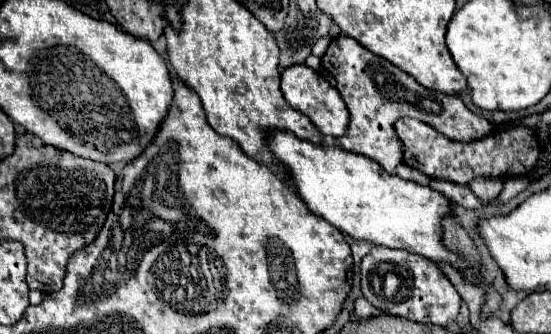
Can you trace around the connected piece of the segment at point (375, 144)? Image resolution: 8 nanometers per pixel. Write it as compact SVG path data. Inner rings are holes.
M341 34L335 40L331 40L321 62L323 62L323 68L331 72L333 78L337 80L337 90L343 96L351 114L347 132L341 138L337 138L339 146L347 152L373 158L387 172L395 172L395 168L403 162L403 148L393 128L393 122L403 116L417 118L457 142L479 140L493 130L493 124L473 114L463 104L461 98L423 88L421 84L415 82L415 78L411 78L391 62L383 60L381 56L367 52L357 40L349 36Z

